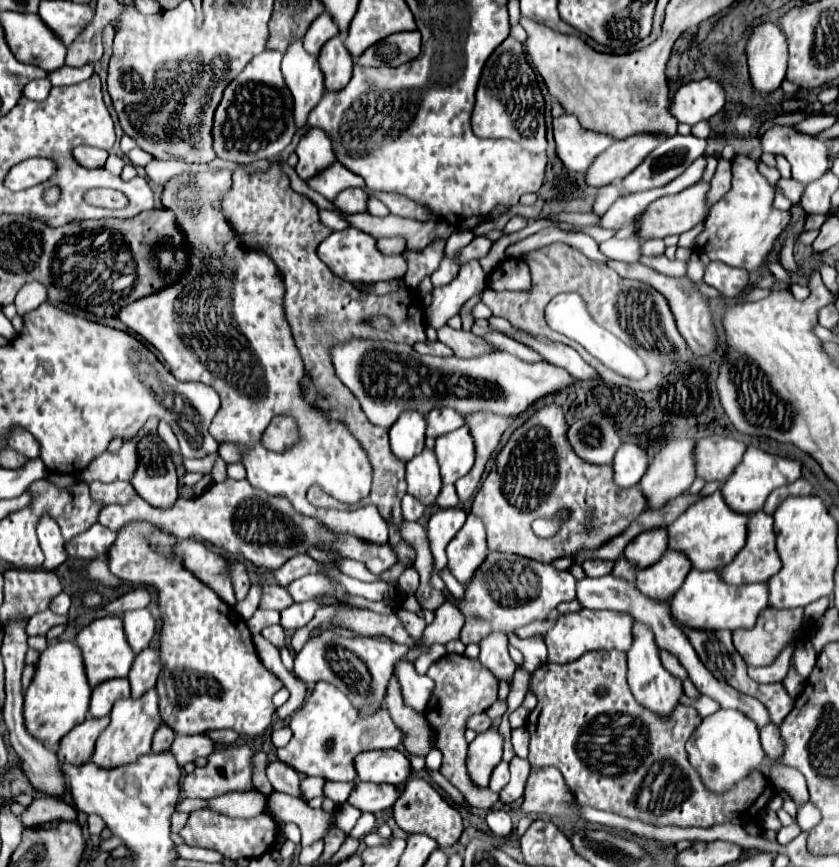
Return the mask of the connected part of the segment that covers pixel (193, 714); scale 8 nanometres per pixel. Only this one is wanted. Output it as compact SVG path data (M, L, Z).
M131 522L119 530L119 538L115 546L109 550L109 568L117 578L129 580L133 584L151 584L159 596L159 608L163 614L163 628L161 628L161 678L159 682L163 688L159 692L159 710L163 722L177 734L177 736L191 736L191 734L207 734L209 730L217 728L231 728L241 736L257 738L261 736L271 720L275 706L271 702L273 694L283 688L279 678L271 674L259 660L255 652L255 644L251 640L251 632L239 612L225 604L209 586L199 582L189 570L183 570L179 562L173 558L159 558L159 554L151 552L147 546L147 534L157 530L157 526L147 526L145 522Z

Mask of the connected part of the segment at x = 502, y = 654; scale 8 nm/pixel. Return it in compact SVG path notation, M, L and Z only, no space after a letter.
M491 632L479 642L479 646L481 646L479 662L497 680L505 680L507 684L511 684L511 678L513 678L513 672L517 670L517 664L511 660L511 656L507 652L507 636L501 632Z

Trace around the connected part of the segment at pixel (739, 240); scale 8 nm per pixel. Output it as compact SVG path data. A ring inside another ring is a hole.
M739 154L731 160L731 164L731 190L711 206L705 228L697 236L697 246L709 260L721 260L727 266L737 266L753 272L765 262L769 250L775 244L775 238L789 224L789 212L773 208L773 186L769 186L767 180L759 174L755 160Z

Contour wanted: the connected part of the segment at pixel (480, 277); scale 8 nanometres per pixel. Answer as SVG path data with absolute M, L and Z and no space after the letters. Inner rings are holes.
M471 260L467 266L459 268L459 274L449 282L447 286L441 286L439 290L433 290L433 302L425 310L427 324L433 326L435 330L439 326L445 326L447 320L455 314L459 314L461 306L477 296L481 290L485 290L485 272L479 266L479 262Z

